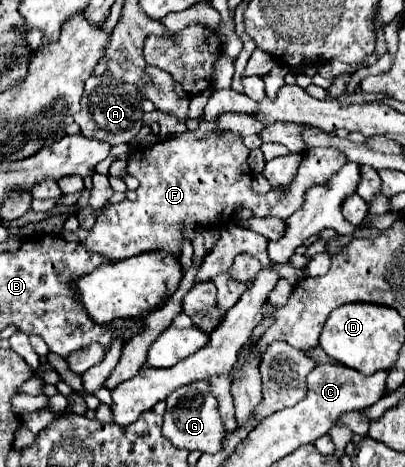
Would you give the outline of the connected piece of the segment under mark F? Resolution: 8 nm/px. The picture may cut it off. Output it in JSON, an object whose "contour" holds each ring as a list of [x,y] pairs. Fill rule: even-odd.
{"contour":[[[186,131],[178,137],[164,139],[156,145],[152,145],[150,149],[134,149],[128,159],[128,175],[132,175],[140,183],[136,201],[124,199],[118,205],[106,205],[100,211],[100,215],[96,217],[96,223],[90,229],[90,235],[82,245],[86,247],[86,251],[100,253],[102,257],[106,257],[110,261],[122,261],[122,259],[146,253],[146,251],[166,251],[166,253],[178,257],[182,251],[182,241],[184,241],[182,227],[226,225],[240,207],[250,207],[256,217],[274,215],[274,217],[288,219],[296,209],[300,209],[300,203],[304,201],[304,193],[308,187],[328,181],[338,171],[338,167],[342,167],[346,163],[346,155],[338,149],[332,149],[332,147],[330,149],[326,149],[326,147],[306,149],[304,159],[298,167],[298,173],[292,179],[292,183],[288,185],[288,189],[282,189],[282,193],[280,193],[280,189],[270,189],[266,195],[258,195],[250,187],[252,173],[246,163],[248,153],[250,151],[242,143],[240,135],[228,135],[228,133],[216,135],[216,131],[212,131],[212,135],[208,139],[196,139],[196,135],[192,135],[192,131]]]}

